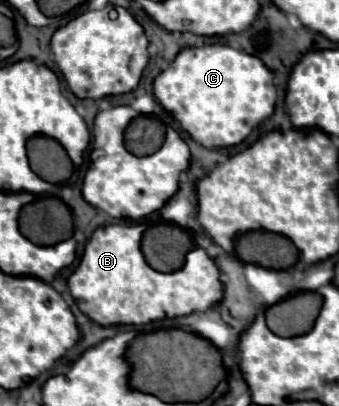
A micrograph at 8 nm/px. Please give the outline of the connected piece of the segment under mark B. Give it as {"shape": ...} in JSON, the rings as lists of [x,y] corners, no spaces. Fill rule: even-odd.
{"shape":[[[114,222],[98,227],[86,243],[78,269],[68,279],[68,289],[76,305],[100,325],[144,325],[166,317],[182,317],[196,311],[208,311],[222,301],[220,269],[204,249],[186,255],[182,269],[174,273],[154,271],[140,249],[145,222]]]}

